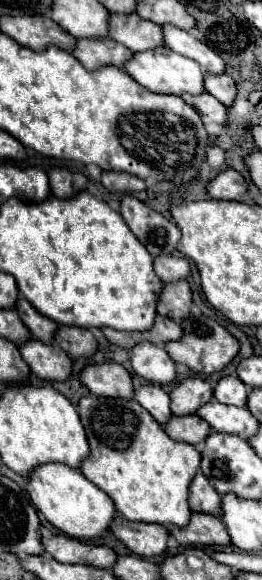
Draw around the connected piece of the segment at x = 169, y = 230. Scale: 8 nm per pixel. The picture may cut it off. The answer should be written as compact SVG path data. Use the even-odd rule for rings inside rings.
M123 195L121 215L131 233L147 247L153 257L175 253L181 231L173 221L165 219L161 213L153 211L131 195Z

